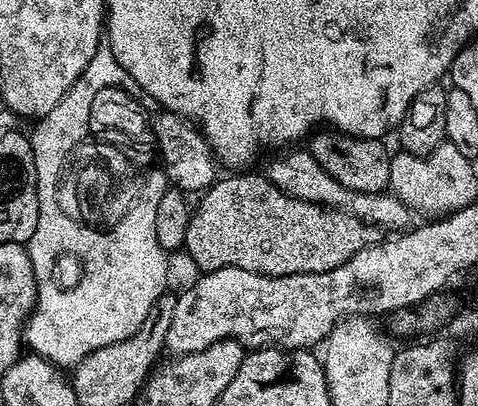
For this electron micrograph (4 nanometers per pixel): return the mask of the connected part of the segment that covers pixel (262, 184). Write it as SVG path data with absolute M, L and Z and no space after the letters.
M232 173L229 174L232 175L229 179L224 179L224 177L217 178L216 182L199 196L200 204L194 207L194 210L188 216L188 228L184 234L182 247L185 252L188 250L189 257L200 266L199 270L201 272L217 271L223 267L237 267L238 269L253 271L259 275L309 275L310 273L326 273L330 269L338 269L346 261L350 261L350 257L354 257L363 247L367 247L373 242L373 228L367 223L361 223L353 215L348 215L345 211L333 211L332 208L322 207L319 203L307 203L301 199L296 199L284 191L279 191L277 187L268 182L263 174L244 174L248 173Z

